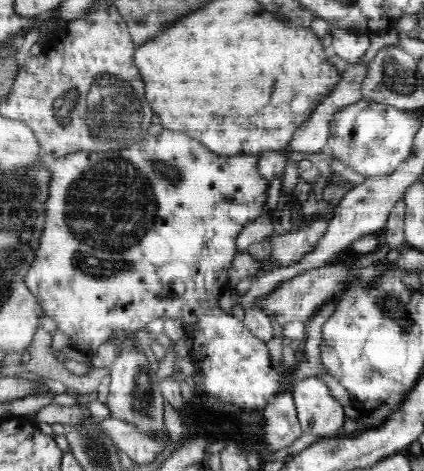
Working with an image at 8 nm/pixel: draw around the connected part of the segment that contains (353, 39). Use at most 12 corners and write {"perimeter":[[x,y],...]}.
{"perimeter":[[335,24],[330,53],[350,64],[361,63],[367,35],[347,33]]}

